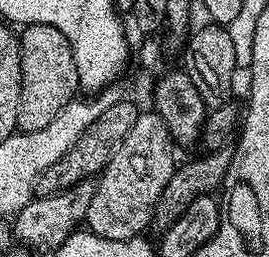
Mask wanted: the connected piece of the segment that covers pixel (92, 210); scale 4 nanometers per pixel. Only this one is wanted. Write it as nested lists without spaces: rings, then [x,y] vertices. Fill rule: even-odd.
[[[156,112],[148,113],[139,114],[96,181],[85,221],[95,234],[98,230],[105,230],[105,235],[125,234],[125,218],[129,218],[129,210],[133,210],[133,218],[141,218],[141,227],[145,231],[154,221],[159,196],[176,170],[177,159],[173,156],[175,142],[169,137],[167,124]]]

